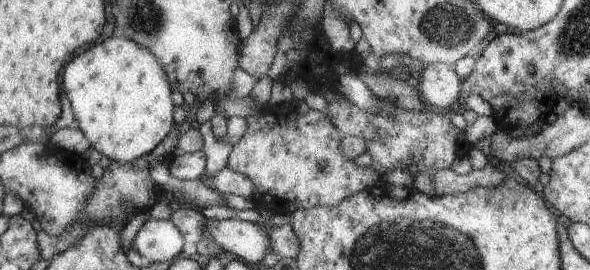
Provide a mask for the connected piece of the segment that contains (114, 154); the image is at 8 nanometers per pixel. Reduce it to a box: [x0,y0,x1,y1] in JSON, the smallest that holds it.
[63,36,173,164]

